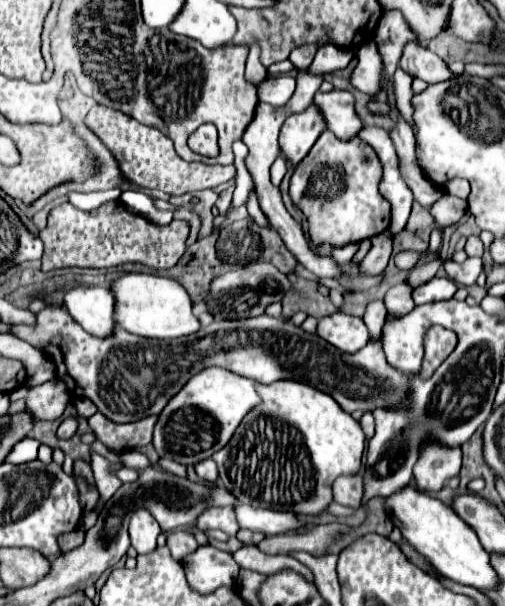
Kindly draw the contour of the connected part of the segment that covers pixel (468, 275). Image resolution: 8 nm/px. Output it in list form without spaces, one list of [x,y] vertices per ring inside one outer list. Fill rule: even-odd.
[[[468,257],[464,262],[458,264],[454,261],[446,261],[446,273],[454,283],[460,285],[474,285],[478,275],[482,273],[482,259],[477,257]]]

